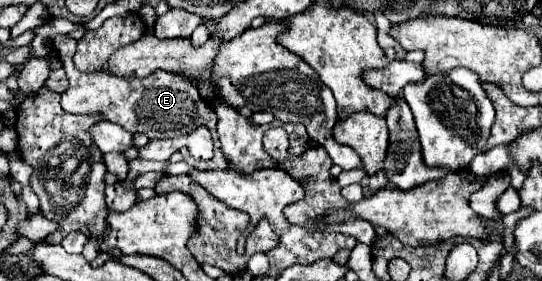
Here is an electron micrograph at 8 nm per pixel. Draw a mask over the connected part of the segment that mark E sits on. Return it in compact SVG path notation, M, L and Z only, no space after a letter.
M56 36L52 38L52 46L58 54L58 60L64 64L66 76L68 76L68 90L60 96L60 104L70 114L98 114L102 112L110 122L120 124L128 132L144 132L150 140L156 138L176 138L176 136L188 136L198 126L206 126L212 132L214 138L214 158L206 162L206 168L226 168L226 160L220 152L220 142L216 134L216 114L212 106L198 94L198 90L182 80L176 74L168 74L164 70L156 70L156 74L150 74L148 78L120 78L118 74L100 72L98 76L86 76L80 74L72 64L74 50L64 50L70 46L72 40L68 36Z

